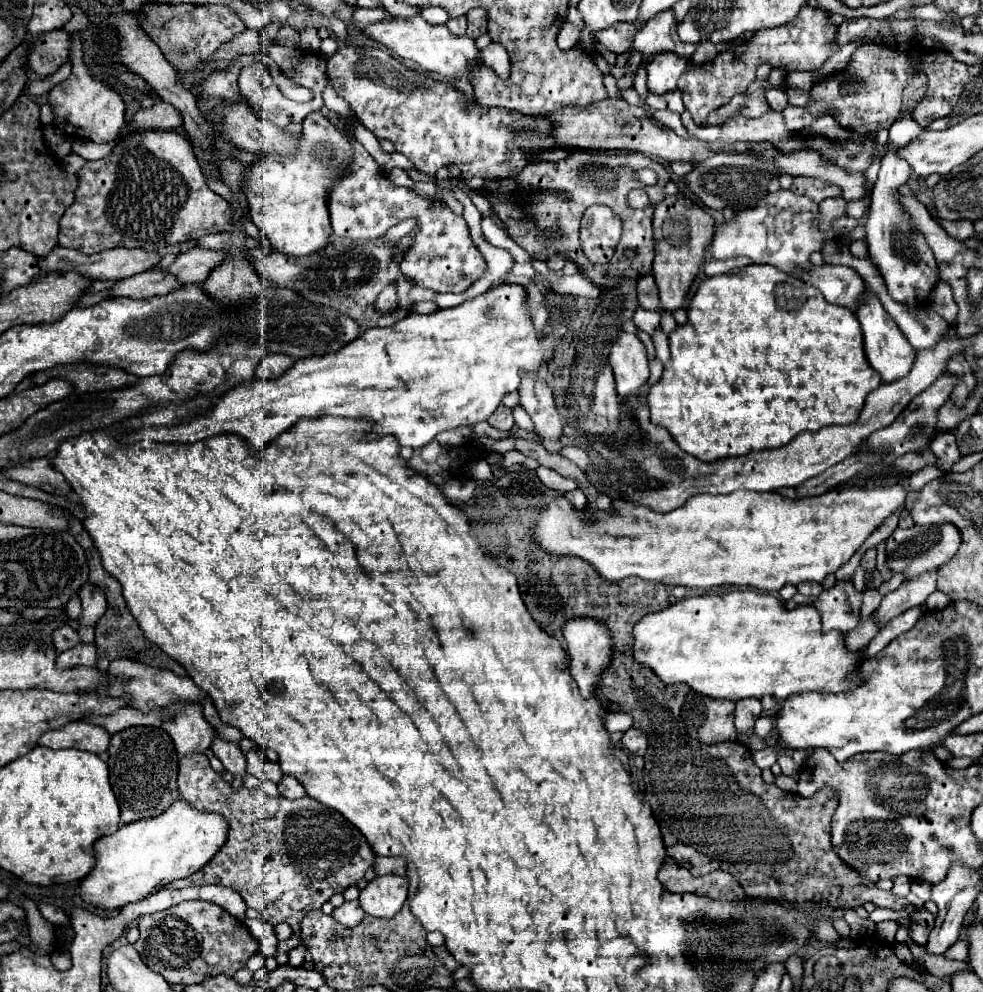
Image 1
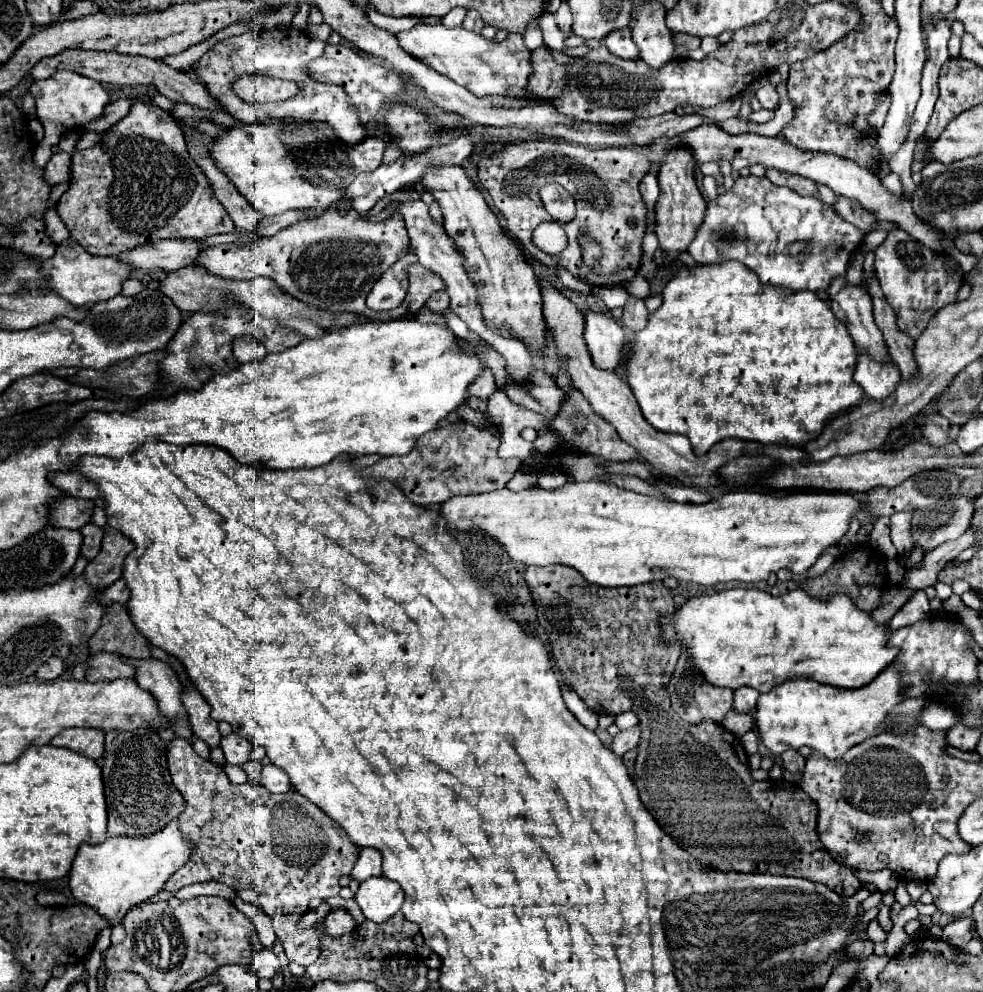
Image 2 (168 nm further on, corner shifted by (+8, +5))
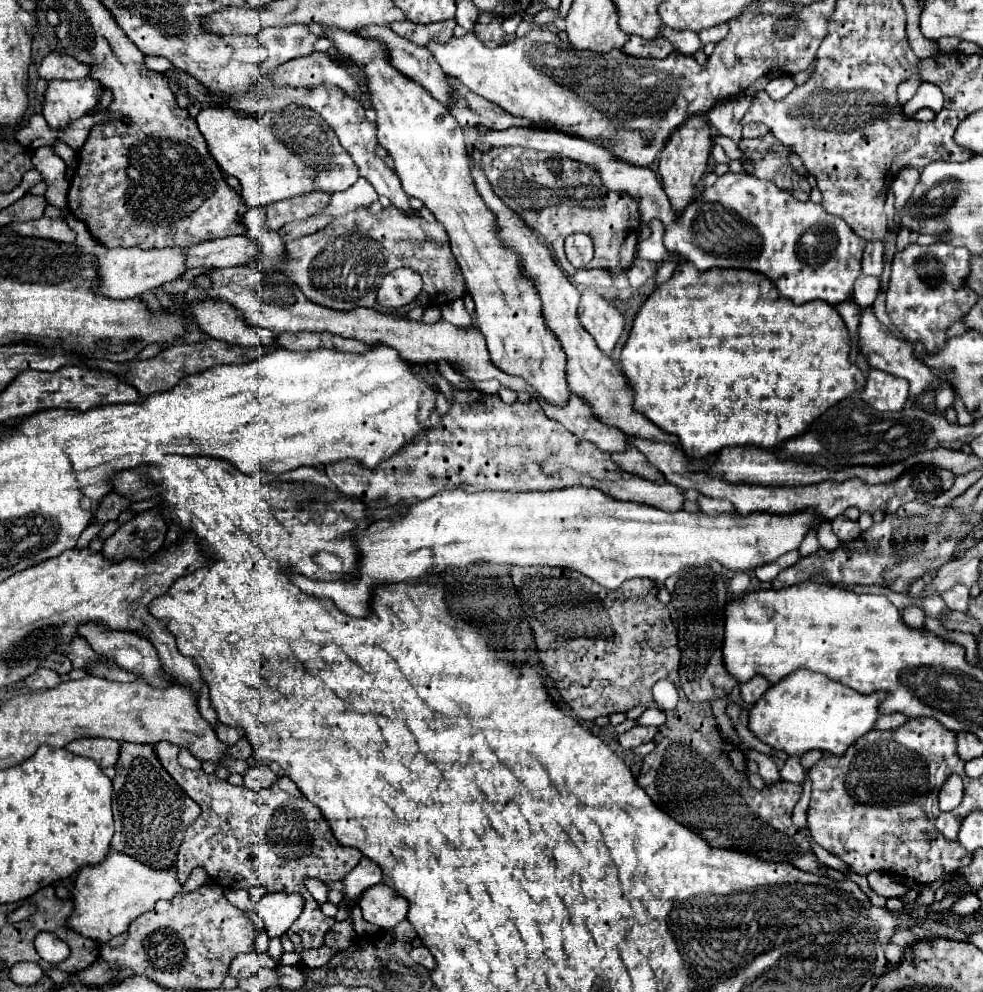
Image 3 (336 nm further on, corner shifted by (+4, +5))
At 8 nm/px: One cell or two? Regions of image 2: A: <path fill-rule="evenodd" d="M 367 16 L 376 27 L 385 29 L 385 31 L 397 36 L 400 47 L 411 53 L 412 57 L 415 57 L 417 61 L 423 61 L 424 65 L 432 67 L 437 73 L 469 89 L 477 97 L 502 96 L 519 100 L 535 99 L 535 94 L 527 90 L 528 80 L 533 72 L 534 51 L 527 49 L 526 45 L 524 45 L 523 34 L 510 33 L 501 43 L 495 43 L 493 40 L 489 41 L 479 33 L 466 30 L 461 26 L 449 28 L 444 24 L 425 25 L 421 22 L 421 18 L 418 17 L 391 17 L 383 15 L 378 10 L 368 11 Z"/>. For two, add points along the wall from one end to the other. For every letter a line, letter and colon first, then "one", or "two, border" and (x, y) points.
A: two, border (421, 22), (408, 29), (396, 35)

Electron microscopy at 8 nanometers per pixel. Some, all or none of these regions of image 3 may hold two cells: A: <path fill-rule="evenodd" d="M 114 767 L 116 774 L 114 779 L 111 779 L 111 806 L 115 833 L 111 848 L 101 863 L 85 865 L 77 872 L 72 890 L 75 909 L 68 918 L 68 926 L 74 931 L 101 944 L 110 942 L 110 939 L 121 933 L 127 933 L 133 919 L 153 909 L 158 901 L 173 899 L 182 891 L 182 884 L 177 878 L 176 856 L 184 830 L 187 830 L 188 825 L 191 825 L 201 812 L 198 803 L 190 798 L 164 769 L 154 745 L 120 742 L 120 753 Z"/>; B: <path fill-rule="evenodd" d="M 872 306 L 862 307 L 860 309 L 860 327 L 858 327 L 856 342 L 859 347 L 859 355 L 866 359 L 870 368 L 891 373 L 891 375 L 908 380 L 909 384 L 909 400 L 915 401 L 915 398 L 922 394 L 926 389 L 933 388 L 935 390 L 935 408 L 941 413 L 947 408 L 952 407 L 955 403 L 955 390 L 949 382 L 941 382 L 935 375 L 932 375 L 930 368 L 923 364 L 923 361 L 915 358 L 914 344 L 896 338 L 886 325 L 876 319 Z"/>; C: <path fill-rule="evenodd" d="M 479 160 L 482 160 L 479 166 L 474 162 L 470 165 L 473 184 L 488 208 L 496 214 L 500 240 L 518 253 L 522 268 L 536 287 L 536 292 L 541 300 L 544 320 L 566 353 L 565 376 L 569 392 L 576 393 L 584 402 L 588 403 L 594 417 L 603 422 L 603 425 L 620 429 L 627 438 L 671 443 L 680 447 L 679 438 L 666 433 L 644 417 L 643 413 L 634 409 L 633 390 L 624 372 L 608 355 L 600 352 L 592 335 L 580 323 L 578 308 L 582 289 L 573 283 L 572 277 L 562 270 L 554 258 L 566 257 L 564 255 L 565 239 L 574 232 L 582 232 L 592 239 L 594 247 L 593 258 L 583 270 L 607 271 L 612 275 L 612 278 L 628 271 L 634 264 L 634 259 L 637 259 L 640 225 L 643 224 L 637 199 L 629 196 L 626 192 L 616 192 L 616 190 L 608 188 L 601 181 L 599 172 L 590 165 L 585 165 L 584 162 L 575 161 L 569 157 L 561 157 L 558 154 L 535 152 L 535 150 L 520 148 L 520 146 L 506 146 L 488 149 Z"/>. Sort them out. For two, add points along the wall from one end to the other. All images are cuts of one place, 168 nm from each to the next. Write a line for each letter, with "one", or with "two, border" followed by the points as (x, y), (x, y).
A: two, border (110, 849), (125, 852), (158, 868), (174, 864)
B: one
C: two, border (479, 165), (491, 189), (543, 242), (553, 257)

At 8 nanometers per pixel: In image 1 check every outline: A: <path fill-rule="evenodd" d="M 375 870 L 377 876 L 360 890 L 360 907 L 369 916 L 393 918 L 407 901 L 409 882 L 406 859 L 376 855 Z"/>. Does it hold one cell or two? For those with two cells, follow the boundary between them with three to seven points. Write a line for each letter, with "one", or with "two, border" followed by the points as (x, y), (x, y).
A: two, border (377, 875), (393, 872), (406, 876)

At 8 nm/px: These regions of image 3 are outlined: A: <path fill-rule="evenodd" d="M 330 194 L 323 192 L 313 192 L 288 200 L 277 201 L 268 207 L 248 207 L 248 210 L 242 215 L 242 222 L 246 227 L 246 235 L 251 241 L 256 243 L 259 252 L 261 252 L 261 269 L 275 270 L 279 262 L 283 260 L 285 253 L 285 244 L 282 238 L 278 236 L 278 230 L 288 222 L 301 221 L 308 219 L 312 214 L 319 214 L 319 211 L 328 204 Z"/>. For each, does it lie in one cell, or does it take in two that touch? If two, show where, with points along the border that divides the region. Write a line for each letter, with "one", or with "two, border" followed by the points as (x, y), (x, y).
A: two, border (265, 207), (267, 225), (272, 230), (277, 231)

